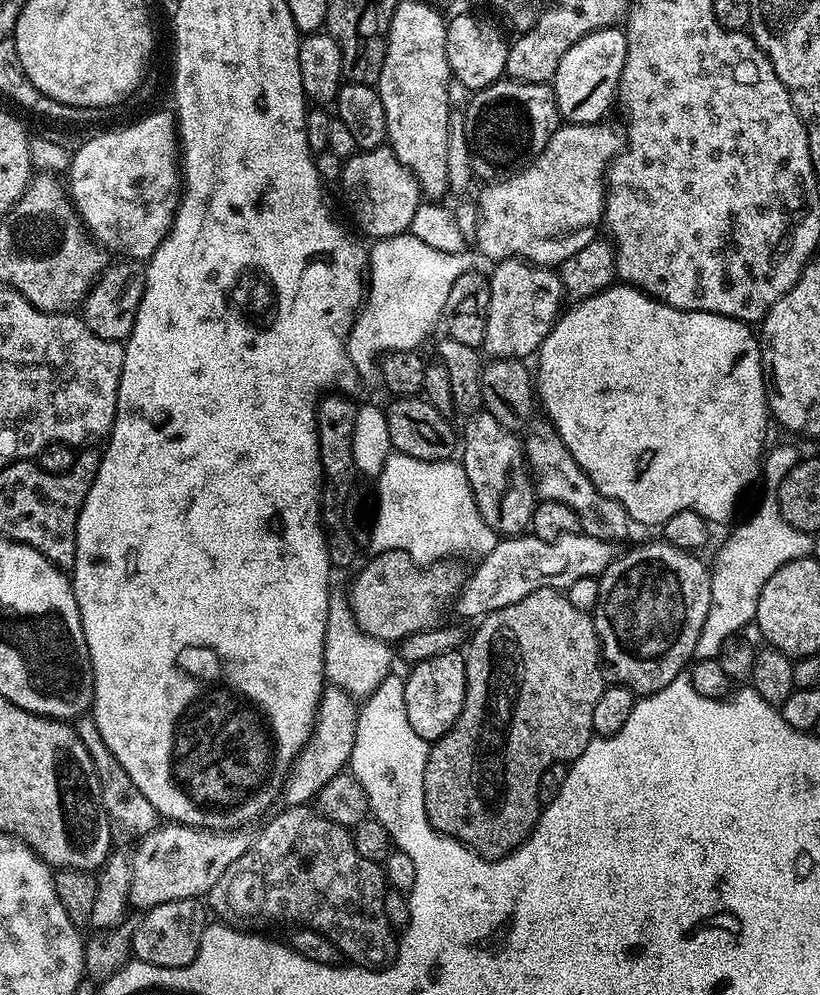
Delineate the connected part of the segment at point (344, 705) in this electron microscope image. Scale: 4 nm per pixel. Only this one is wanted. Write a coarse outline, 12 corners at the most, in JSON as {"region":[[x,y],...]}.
{"region":[[321,692],[312,732],[283,781],[289,805],[315,801],[349,767],[357,701]]}

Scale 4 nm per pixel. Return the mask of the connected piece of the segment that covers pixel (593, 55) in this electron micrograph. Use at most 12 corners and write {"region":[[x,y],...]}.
{"region":[[627,35],[583,36],[558,62],[561,121],[595,124],[620,91]]}

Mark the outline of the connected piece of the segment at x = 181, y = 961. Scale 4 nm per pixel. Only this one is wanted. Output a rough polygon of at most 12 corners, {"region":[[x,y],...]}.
{"region":[[199,899],[162,902],[135,921],[132,956],[185,968],[200,949]]}

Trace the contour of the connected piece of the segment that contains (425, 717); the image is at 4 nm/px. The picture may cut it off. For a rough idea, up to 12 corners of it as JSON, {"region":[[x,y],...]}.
{"region":[[464,656],[411,665],[406,718],[418,738],[452,729],[466,694]]}

